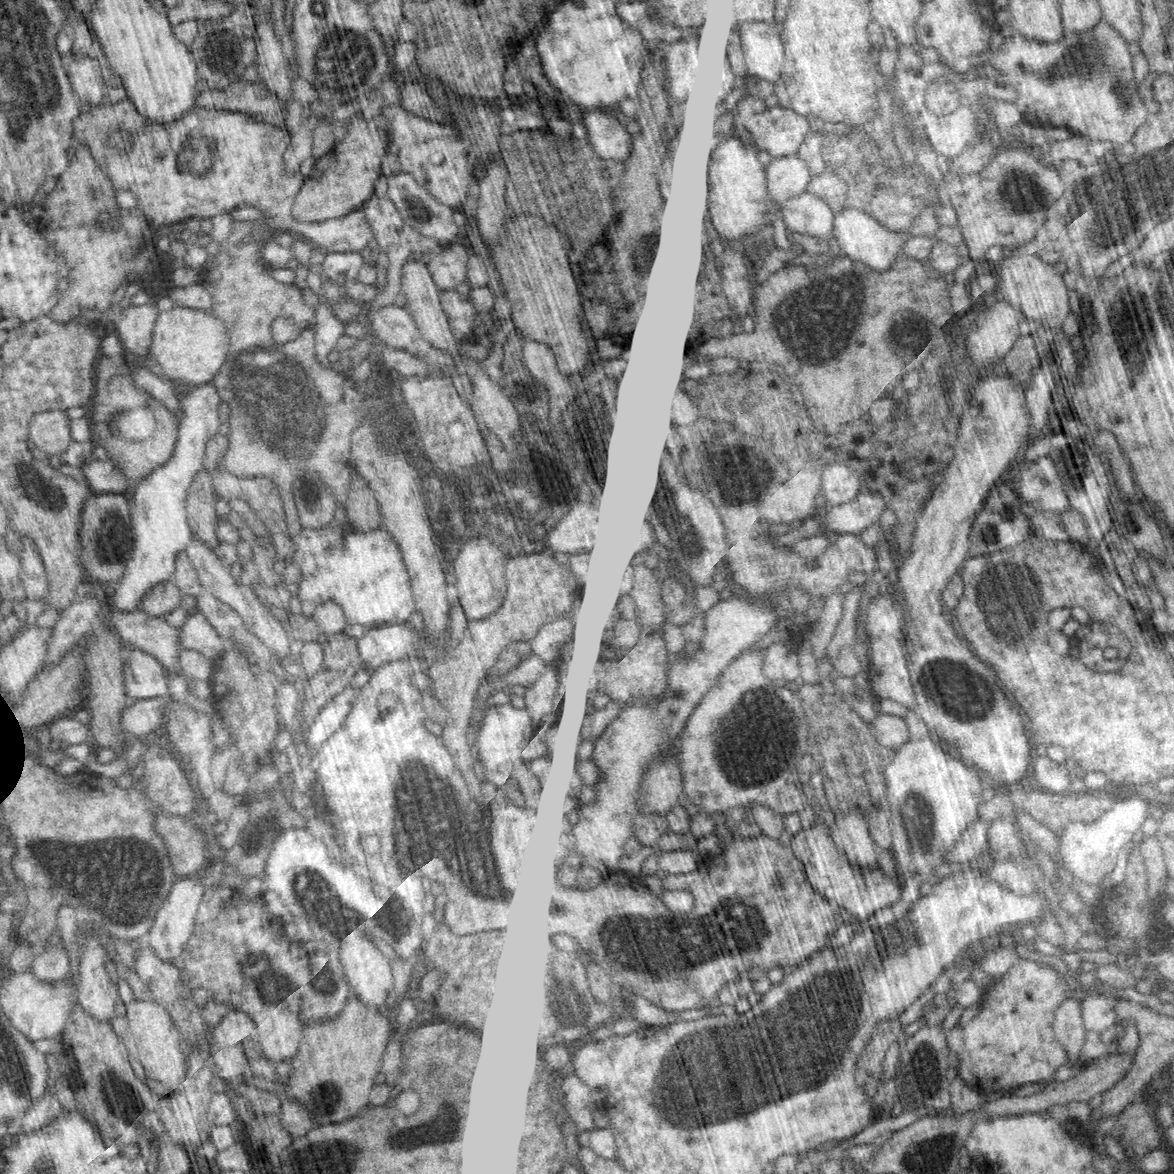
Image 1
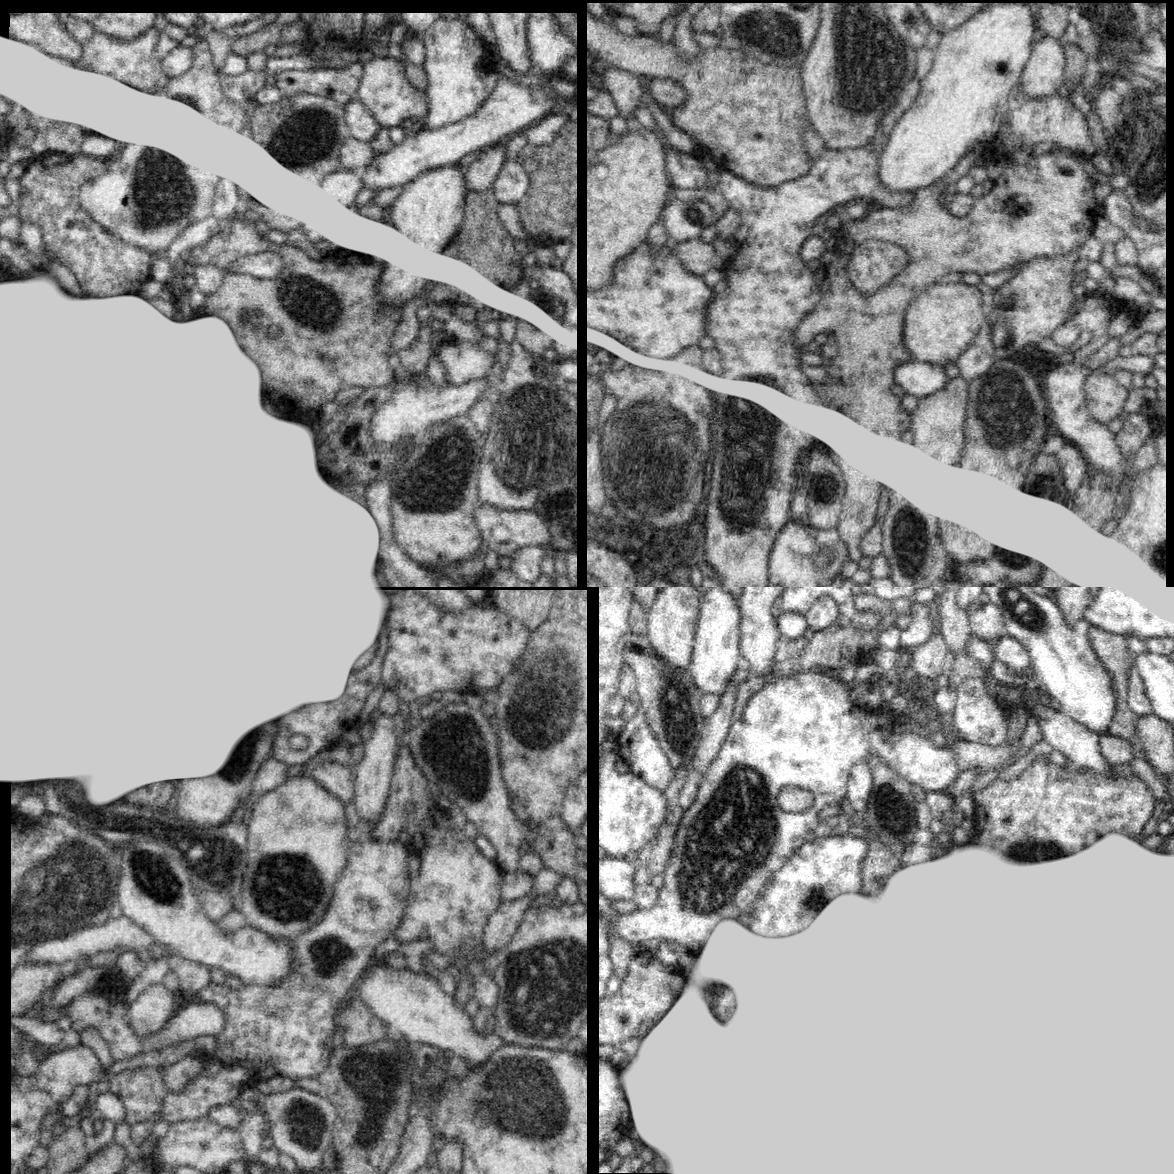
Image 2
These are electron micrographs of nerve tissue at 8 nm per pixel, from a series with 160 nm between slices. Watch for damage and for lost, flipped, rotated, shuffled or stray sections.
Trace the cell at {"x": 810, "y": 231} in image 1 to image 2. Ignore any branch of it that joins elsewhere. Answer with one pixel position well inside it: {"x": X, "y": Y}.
{"x": 510, "y": 107}

